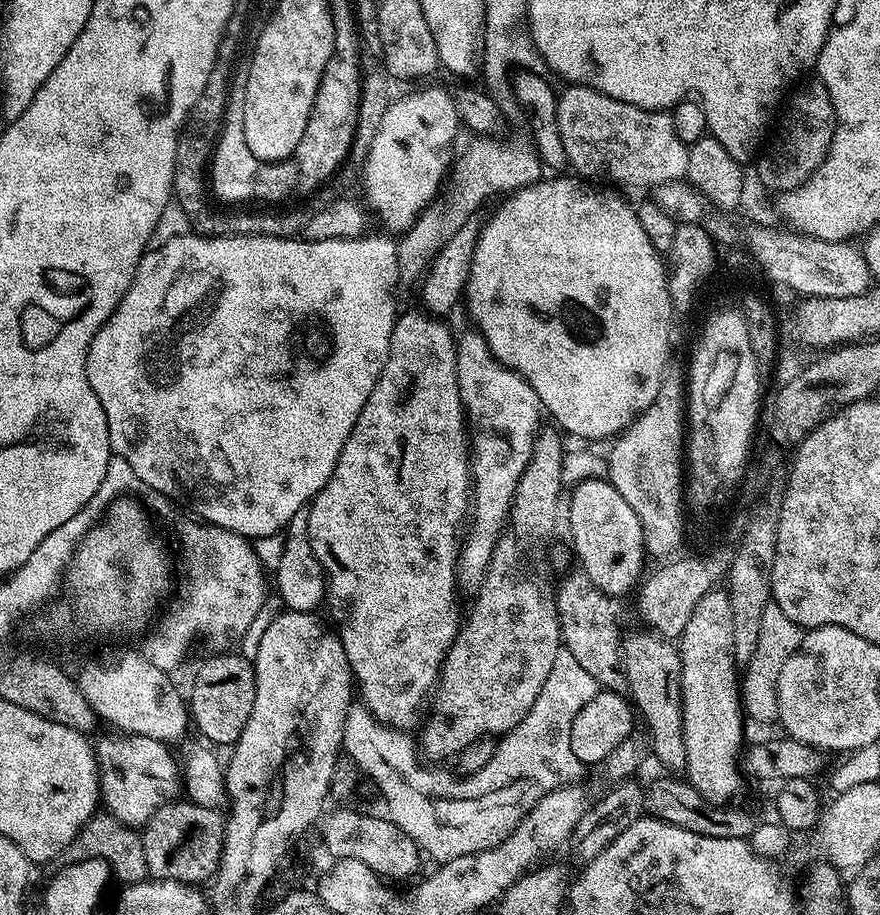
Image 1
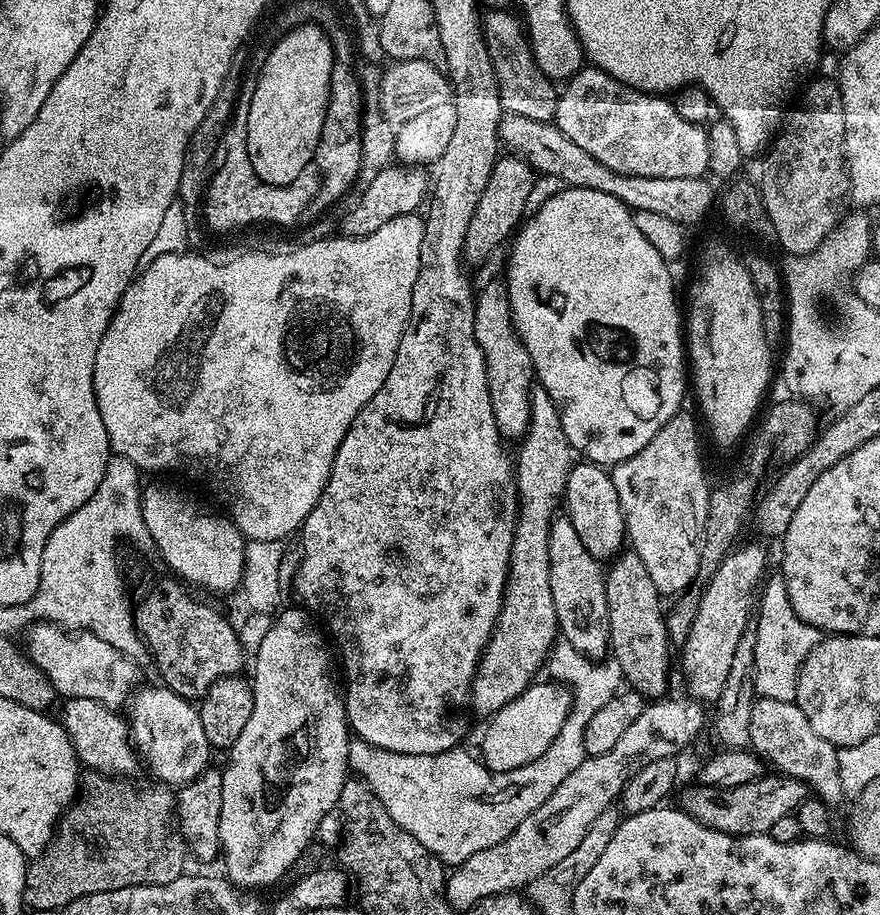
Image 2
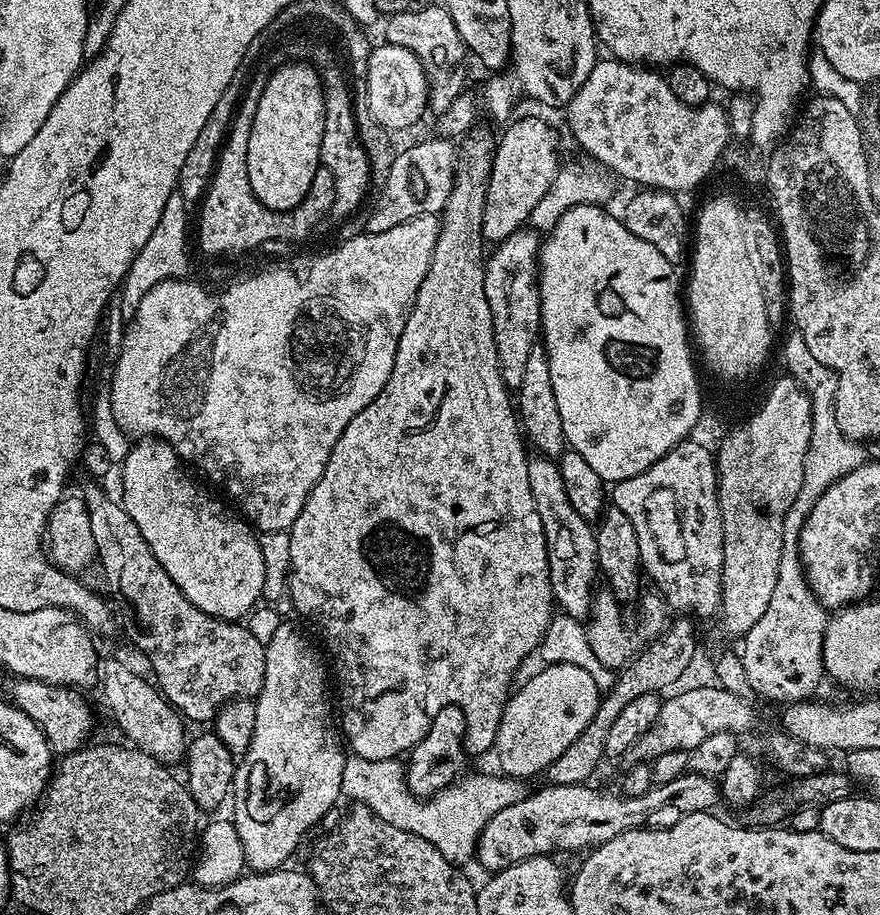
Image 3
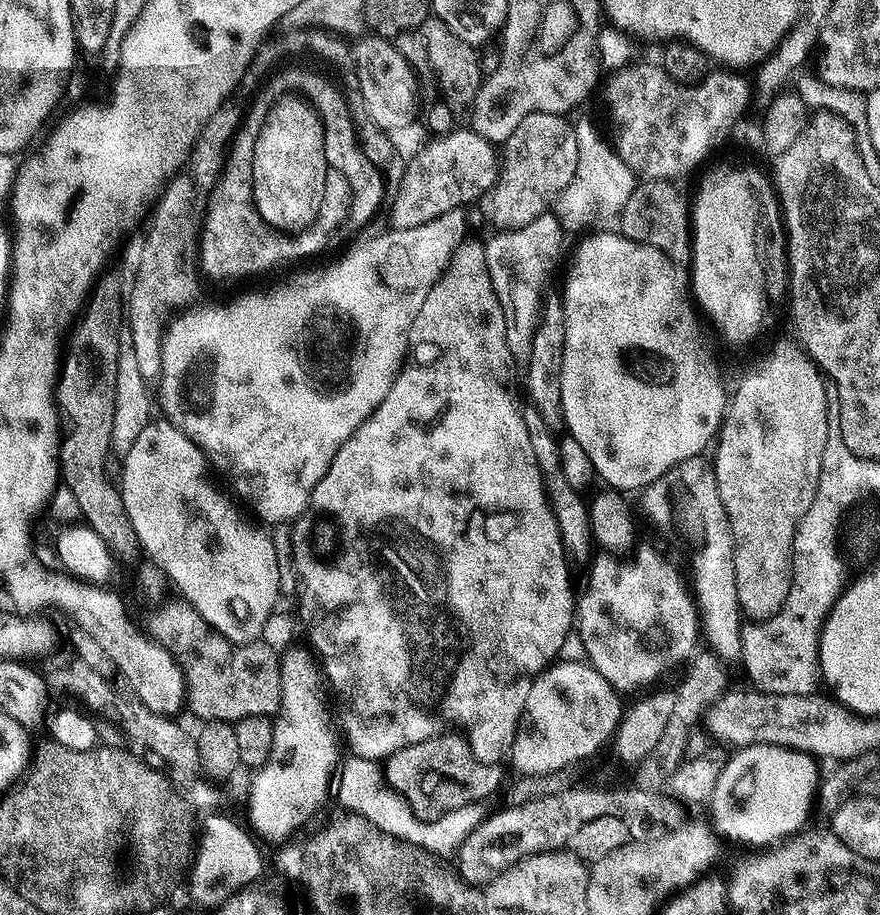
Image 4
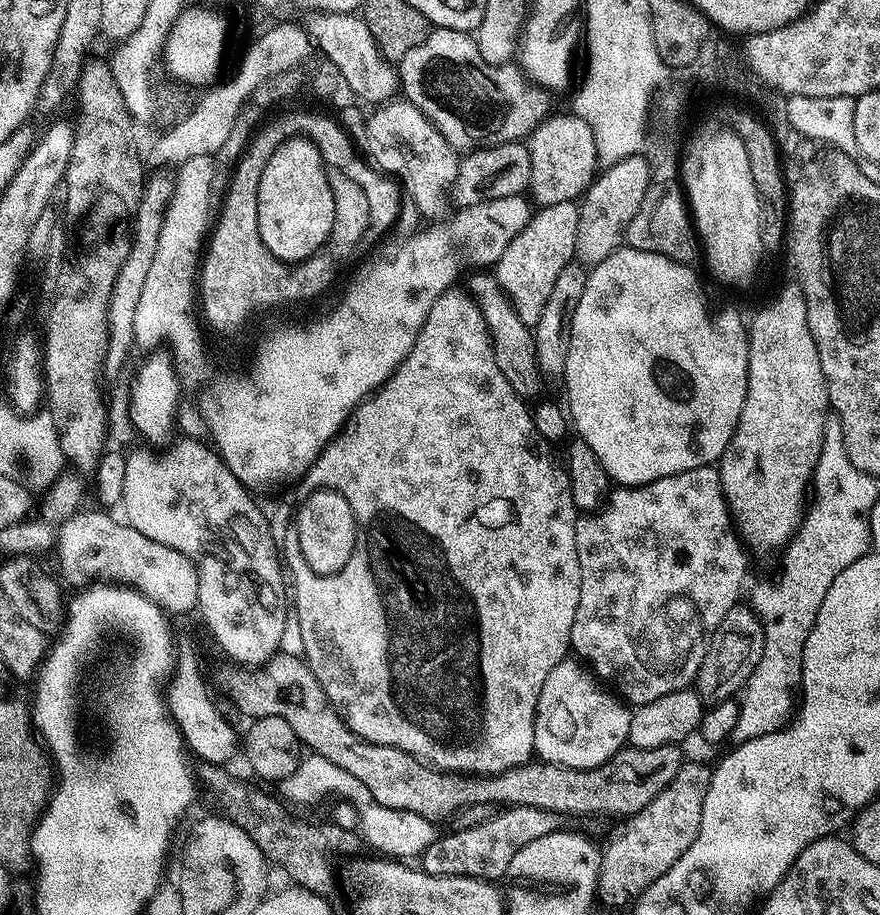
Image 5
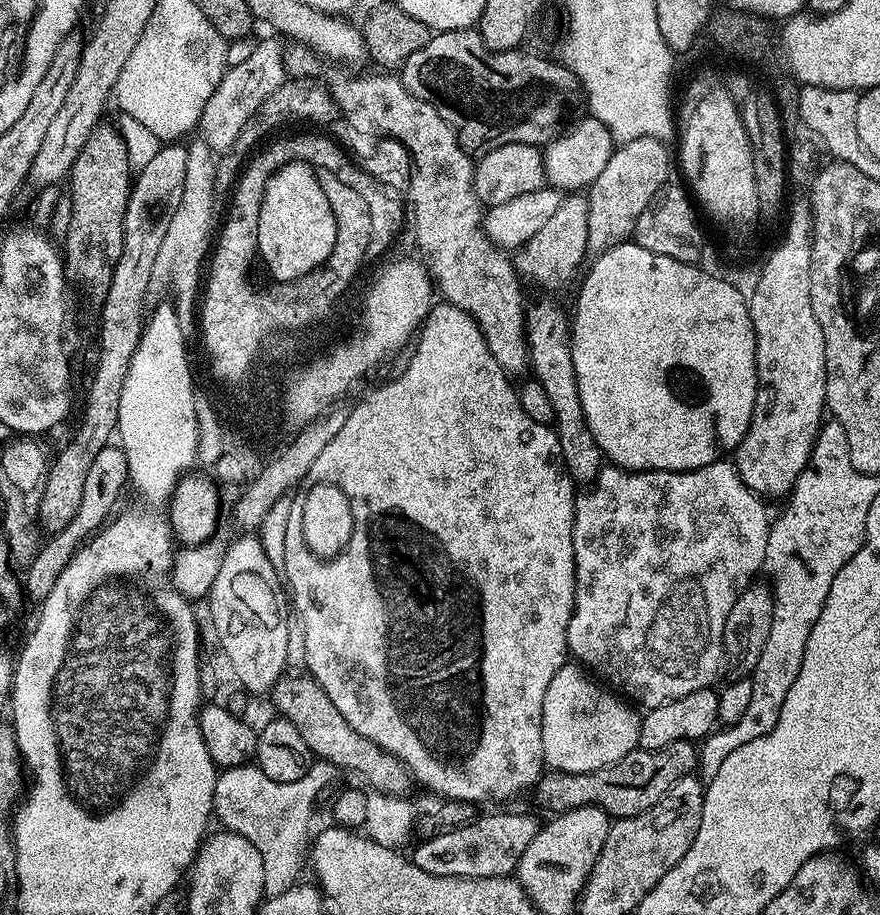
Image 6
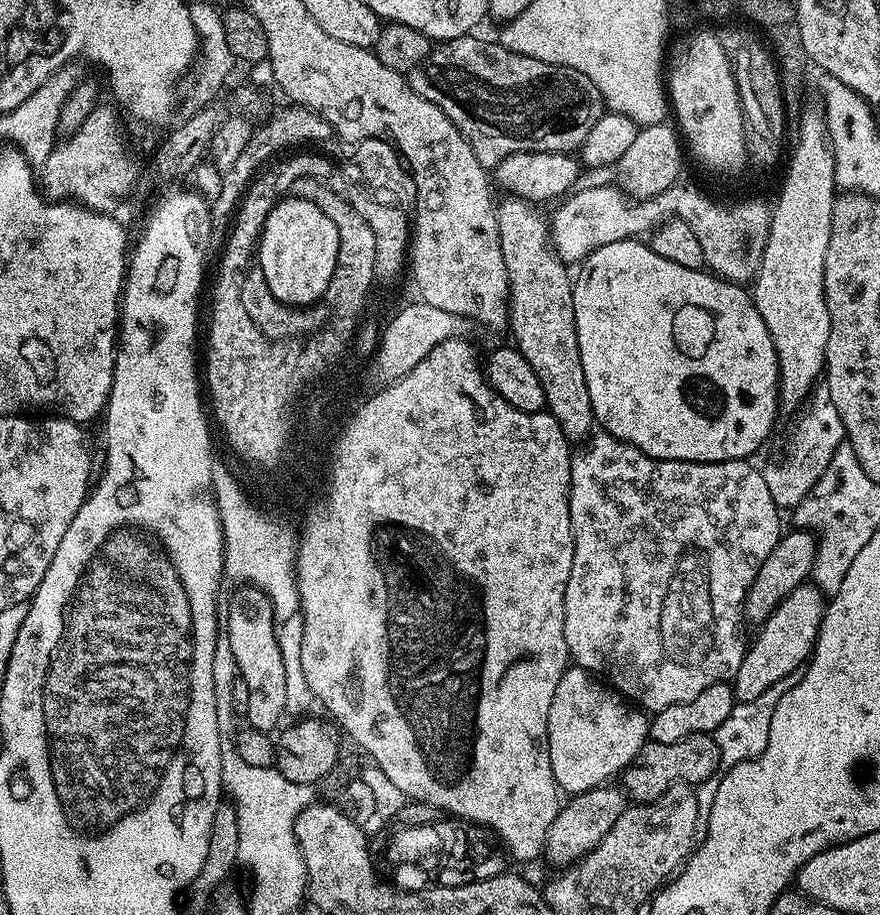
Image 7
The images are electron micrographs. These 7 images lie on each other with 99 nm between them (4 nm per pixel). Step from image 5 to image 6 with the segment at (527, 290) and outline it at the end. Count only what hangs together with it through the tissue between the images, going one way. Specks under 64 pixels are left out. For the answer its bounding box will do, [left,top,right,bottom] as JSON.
[514,194,589,288]

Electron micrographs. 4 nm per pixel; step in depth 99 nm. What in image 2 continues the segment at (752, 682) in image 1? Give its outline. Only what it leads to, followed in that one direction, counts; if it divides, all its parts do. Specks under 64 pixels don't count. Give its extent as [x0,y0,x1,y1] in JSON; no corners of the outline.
[754,574,822,702]

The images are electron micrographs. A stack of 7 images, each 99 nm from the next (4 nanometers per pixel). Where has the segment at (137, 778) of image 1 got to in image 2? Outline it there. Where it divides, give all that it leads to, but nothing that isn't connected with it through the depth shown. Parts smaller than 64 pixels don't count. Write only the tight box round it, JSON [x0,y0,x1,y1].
[58,698,142,777]

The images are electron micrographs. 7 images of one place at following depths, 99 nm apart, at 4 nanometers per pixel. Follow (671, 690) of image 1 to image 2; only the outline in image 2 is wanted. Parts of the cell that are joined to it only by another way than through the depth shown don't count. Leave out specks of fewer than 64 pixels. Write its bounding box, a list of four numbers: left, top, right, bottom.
[604,550,674,697]

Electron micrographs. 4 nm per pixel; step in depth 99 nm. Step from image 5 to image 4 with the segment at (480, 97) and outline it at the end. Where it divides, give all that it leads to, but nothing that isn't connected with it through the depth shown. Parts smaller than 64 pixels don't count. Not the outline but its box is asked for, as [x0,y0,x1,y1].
[398,18,482,134]

